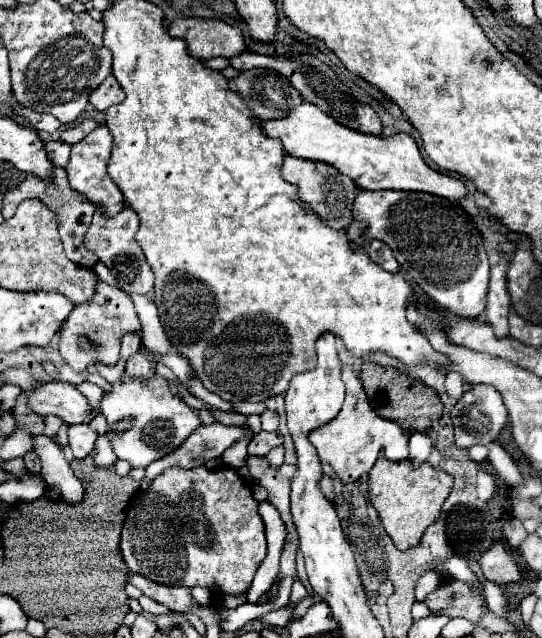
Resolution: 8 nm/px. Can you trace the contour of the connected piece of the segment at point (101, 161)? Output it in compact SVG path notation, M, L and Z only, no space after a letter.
M99 124L87 138L83 138L81 142L77 142L77 146L71 148L71 160L65 166L65 172L67 172L67 178L69 178L69 186L75 192L83 194L107 218L119 214L123 210L123 206L125 206L121 190L117 190L117 186L113 184L113 180L107 174L107 162L109 162L111 146L113 146L113 136L109 134L105 124Z

